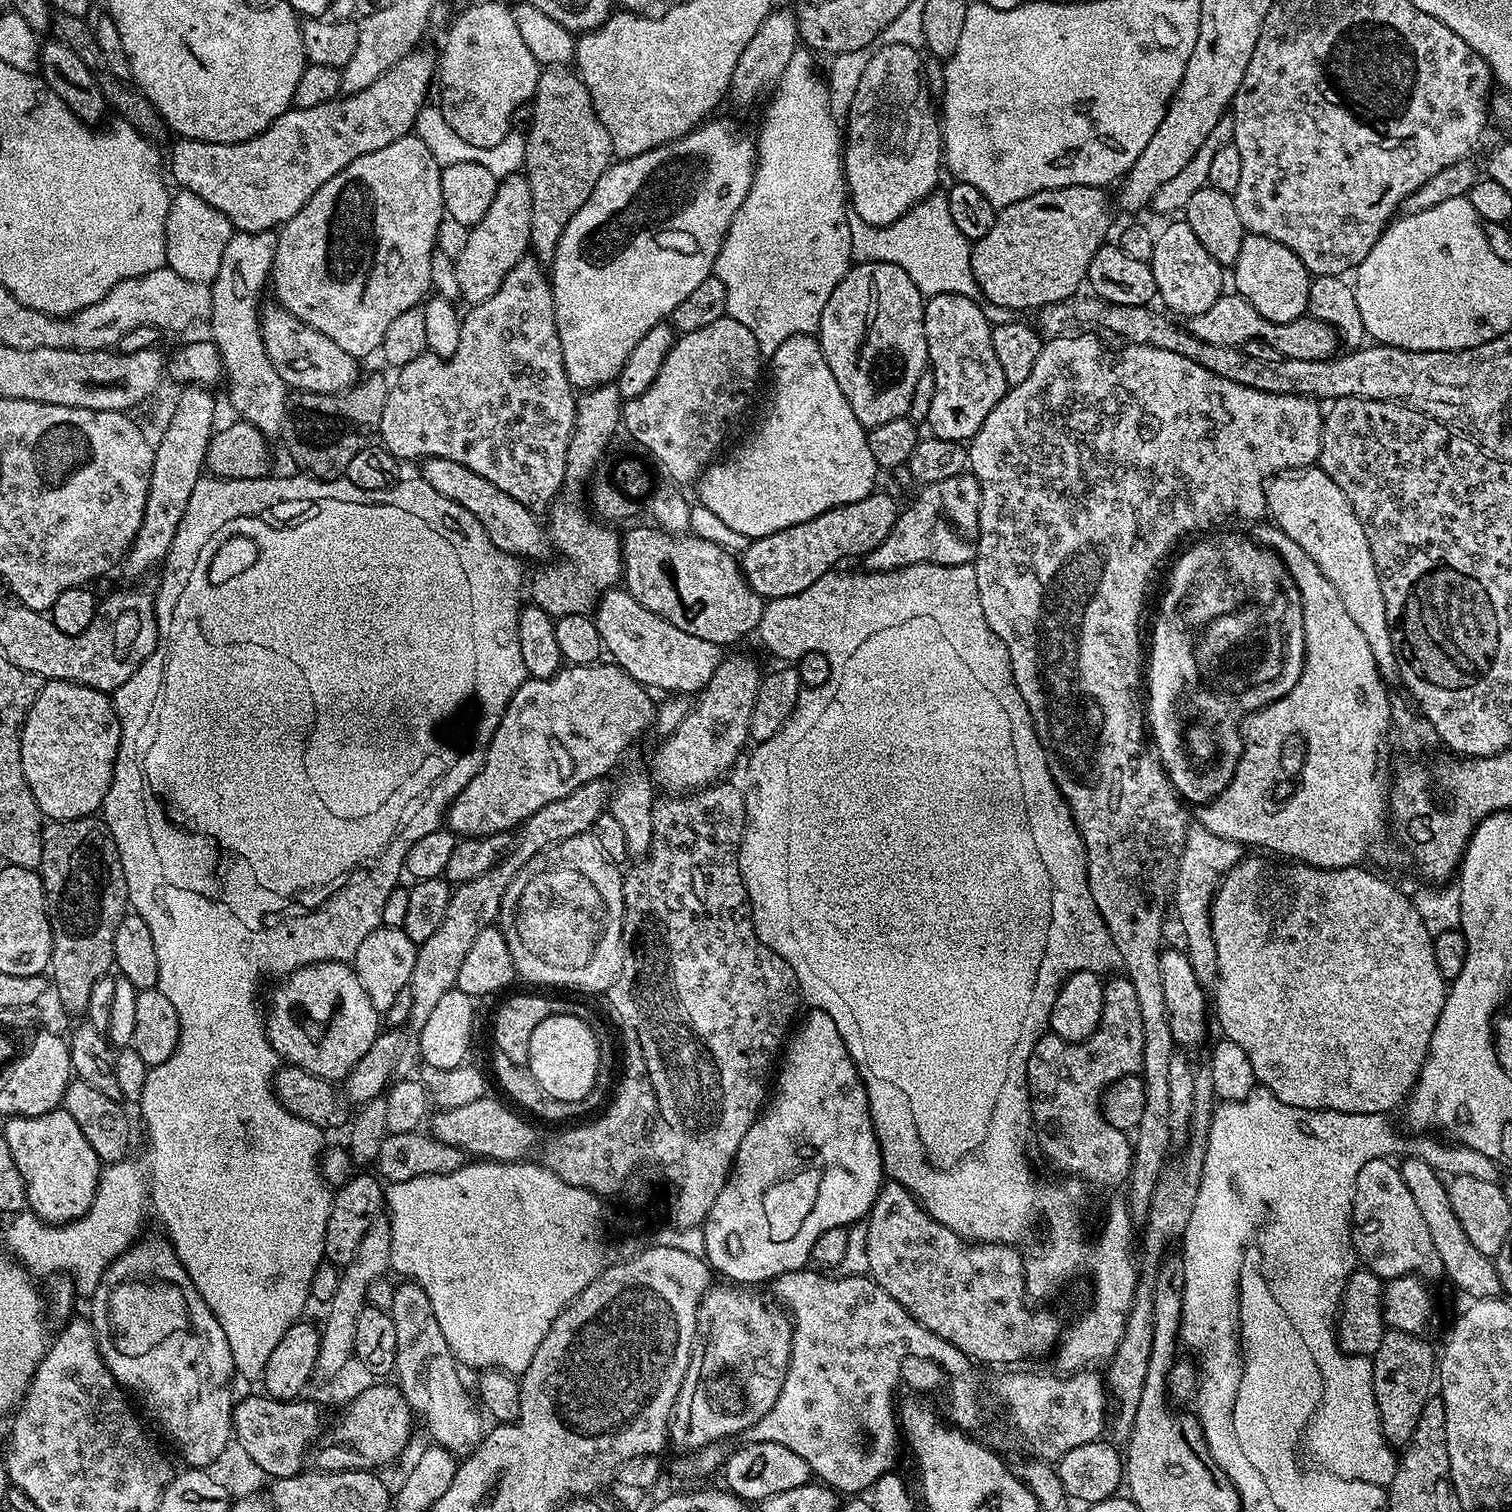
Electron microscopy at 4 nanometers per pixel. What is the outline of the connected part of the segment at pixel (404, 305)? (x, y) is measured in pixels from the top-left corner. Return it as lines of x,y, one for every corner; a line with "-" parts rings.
409,134
390,142
390,146
382,146
382,150
374,150
374,154
354,158
350,166
334,174
279,229
270,284
276,287
275,299
280,307
306,322
306,326
326,334
346,354
363,358
375,353
382,338
386,338
390,322
402,310
417,307
432,288
430,258
437,251
438,226
446,215
441,171
442,166
430,154
426,142

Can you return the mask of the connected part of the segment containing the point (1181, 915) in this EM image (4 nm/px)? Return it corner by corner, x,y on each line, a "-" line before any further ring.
1199,822
1189,823
1174,885
1176,920
1184,935
1182,950
1190,958
1190,966
1194,966
1194,974
1205,990
1215,989
1218,978
1218,949
1214,947
1212,929
1212,897
1224,875
1241,858
1241,845
1226,838
1218,838
1218,834
1210,834
1210,830
1206,830

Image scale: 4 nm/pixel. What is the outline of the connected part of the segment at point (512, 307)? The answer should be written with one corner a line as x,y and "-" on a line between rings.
525,255
519,260
502,278
502,286
486,302
473,304
463,313
460,322
460,333
458,334
458,348
450,357
434,356
425,354
414,358
407,366
395,373
396,381
391,381
386,398
386,410
382,410
382,422
378,433
379,443
384,451
396,457
397,461
417,460
423,462
429,456
438,458
450,458
450,462
458,462
466,466
466,470
474,470
474,474
482,474
486,482
494,482
502,494
510,494
522,506
526,506
537,514
547,513
552,499
560,493
560,487
564,485
566,474
566,450
570,446
570,438
576,421
576,398
572,384
566,374
566,366
562,358
562,342
558,342
558,326
554,322
554,298
552,297
552,286
549,277
546,275
545,265
541,264
535,256

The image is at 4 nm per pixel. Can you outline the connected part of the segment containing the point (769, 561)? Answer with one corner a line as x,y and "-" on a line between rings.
881,490
853,504
837,508
810,518
810,522
798,522
786,530
778,530
749,543
742,556
742,567
748,584
768,602
779,602
790,594
802,594
806,586
814,586
822,574
833,571
839,560
847,556
863,558
873,552
890,534
898,515
898,507

